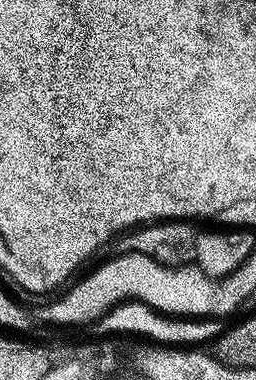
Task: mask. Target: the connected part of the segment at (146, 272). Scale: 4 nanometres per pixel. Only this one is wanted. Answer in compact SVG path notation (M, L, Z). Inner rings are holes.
M118 253L84 278L85 319L94 319L101 309L106 311L111 301L114 307L127 303L127 297L121 297L125 293L141 295L141 301L147 301L147 305L165 307L165 311L213 311L213 283L205 283L205 278L197 275L197 271L165 271L164 266L149 263L149 255L146 259L129 259L124 253Z

